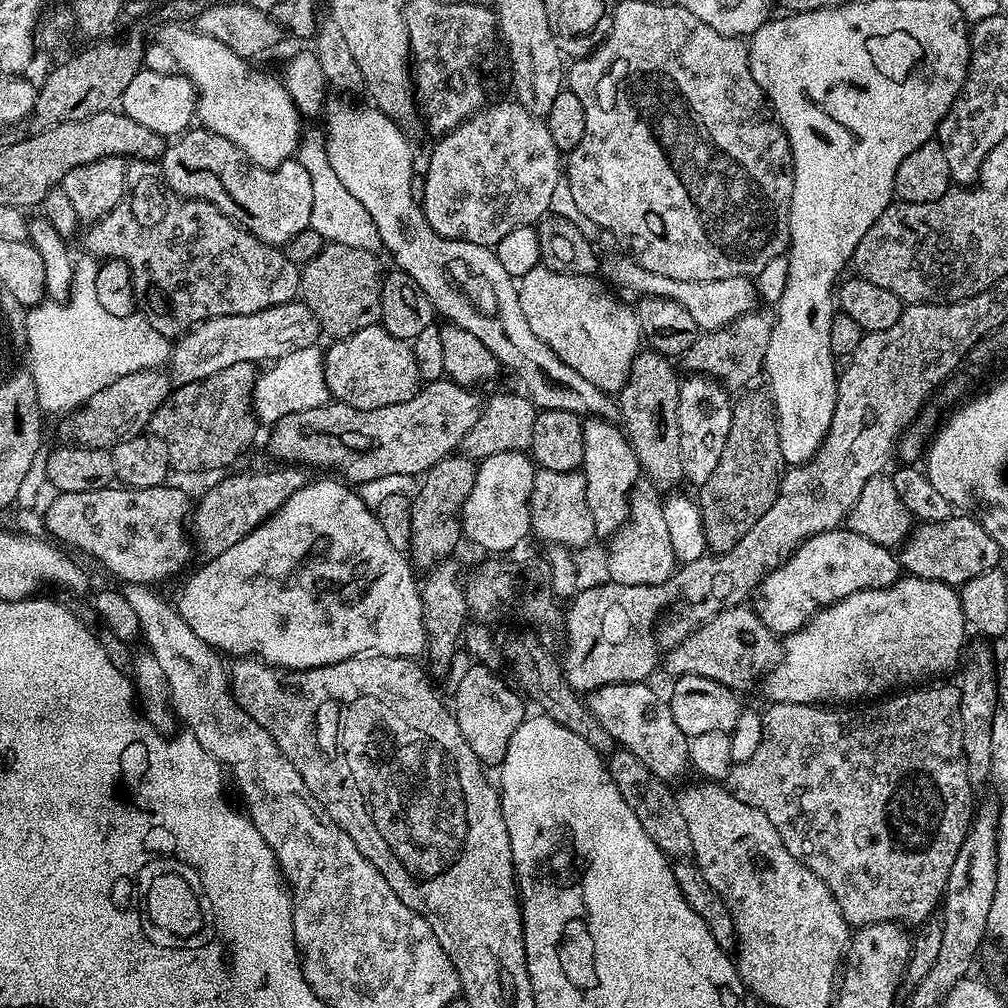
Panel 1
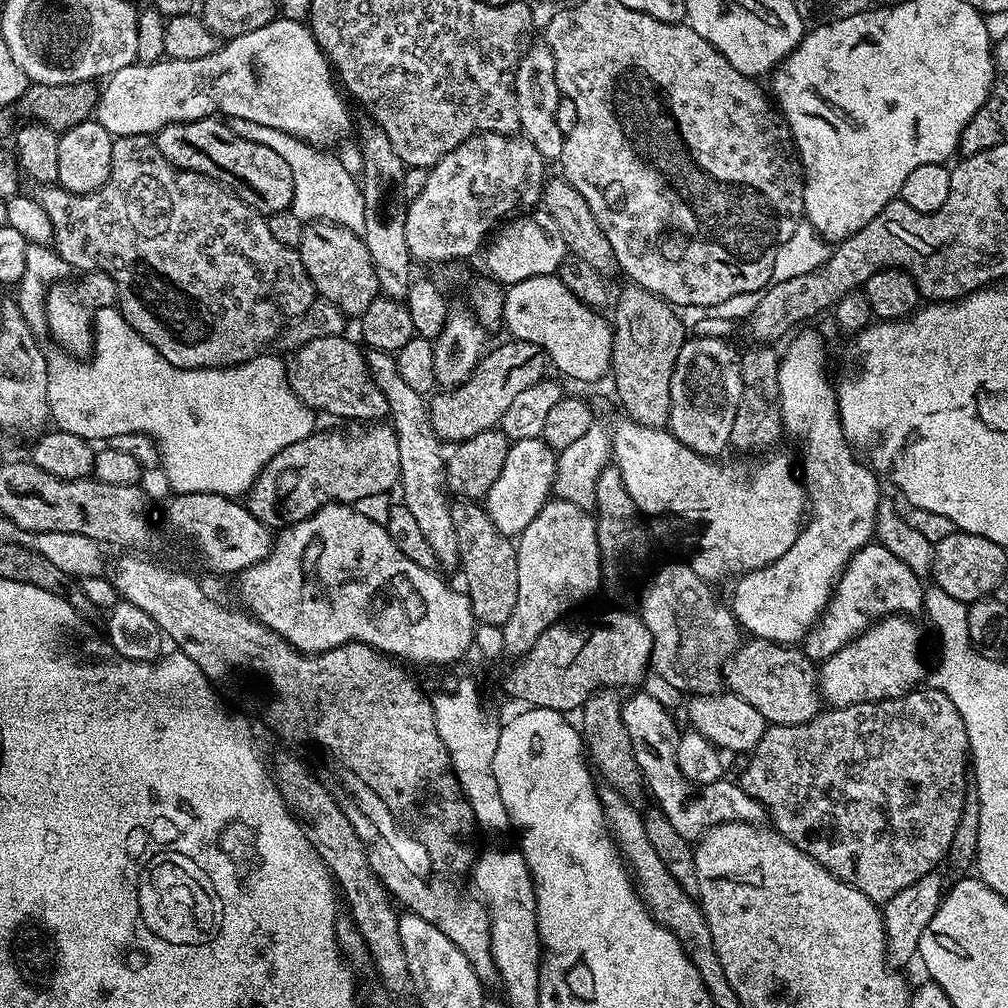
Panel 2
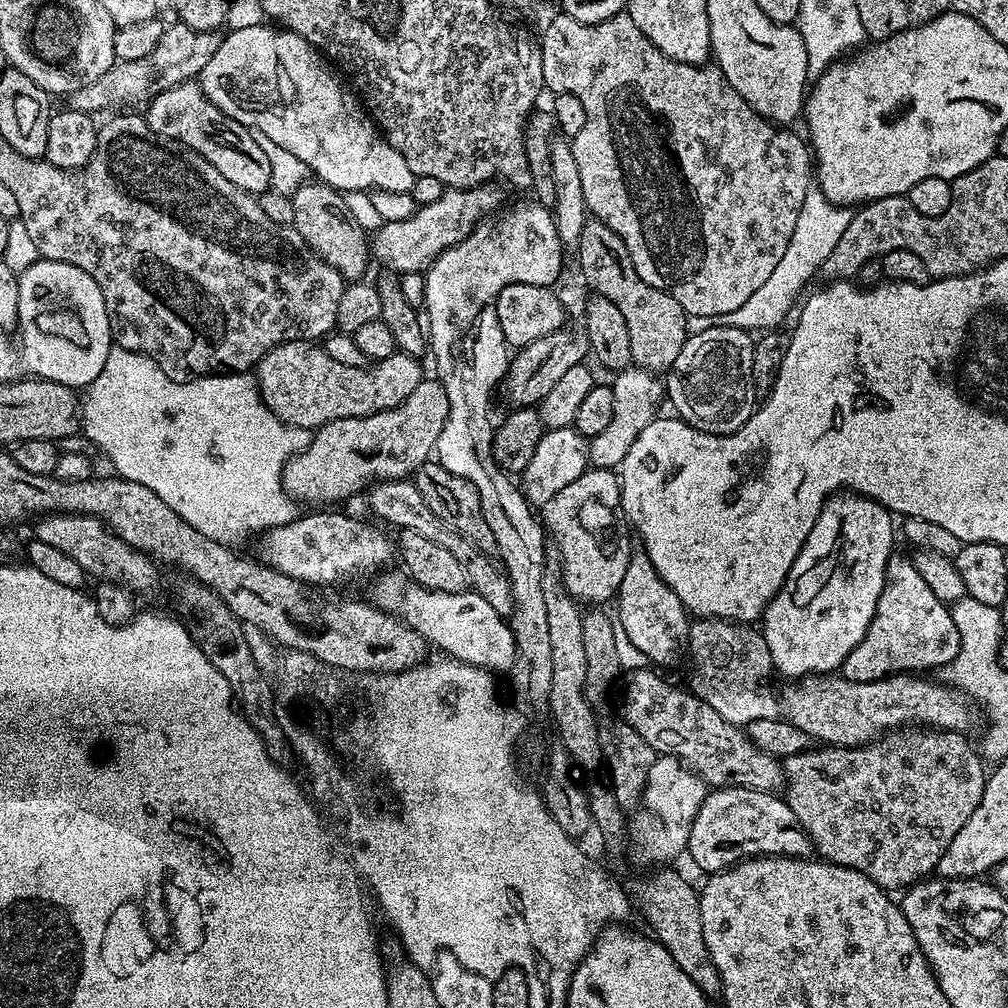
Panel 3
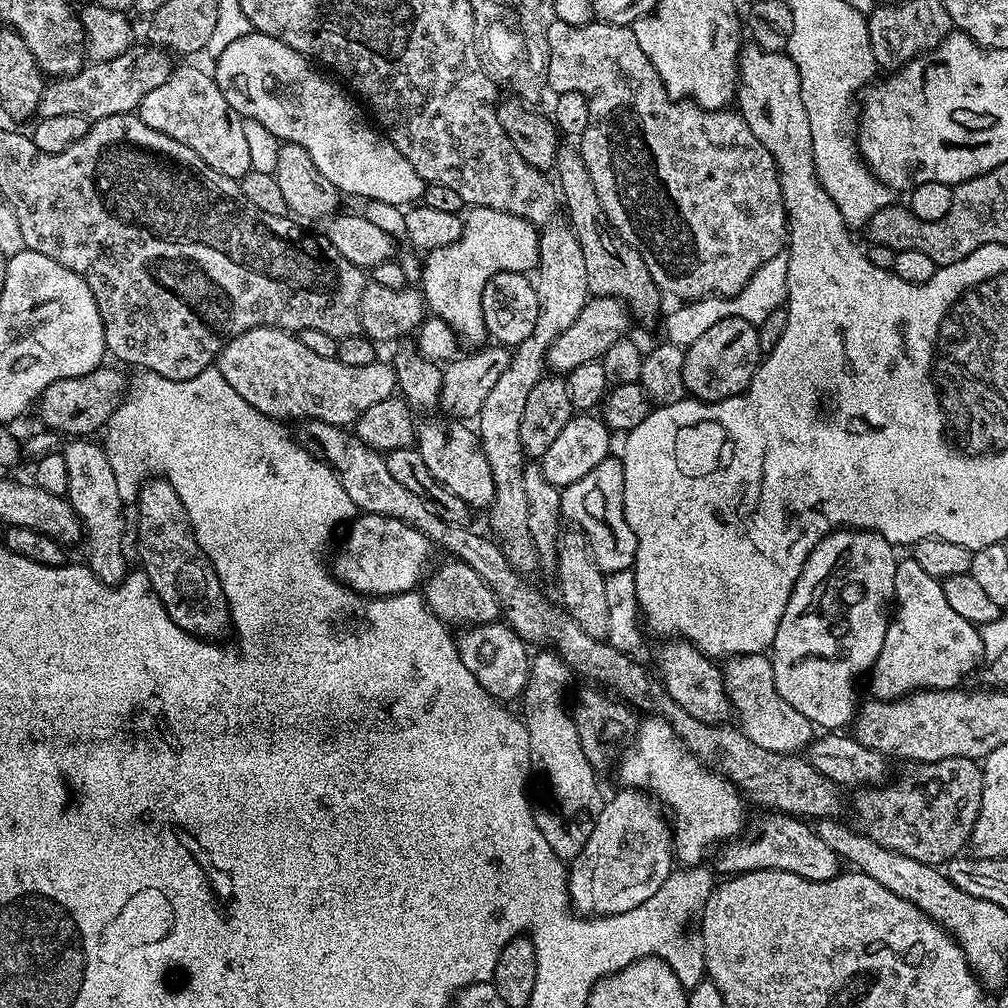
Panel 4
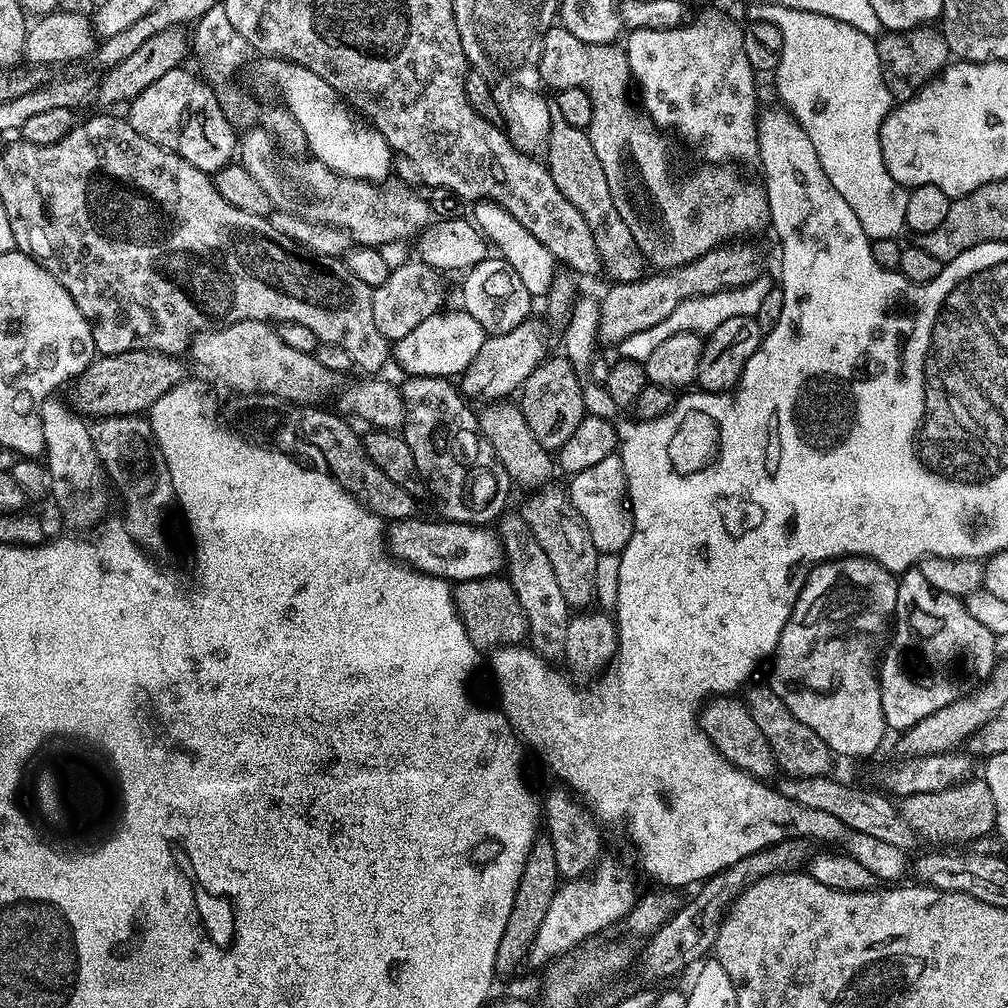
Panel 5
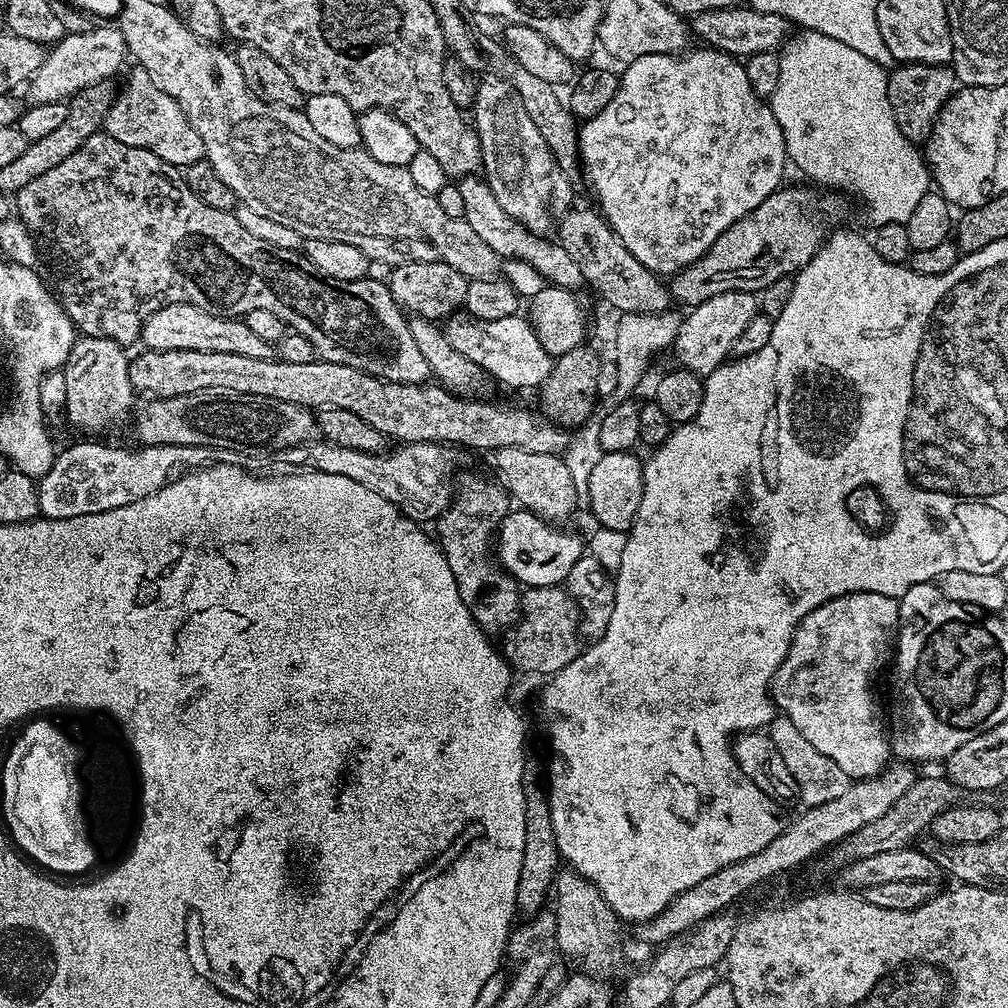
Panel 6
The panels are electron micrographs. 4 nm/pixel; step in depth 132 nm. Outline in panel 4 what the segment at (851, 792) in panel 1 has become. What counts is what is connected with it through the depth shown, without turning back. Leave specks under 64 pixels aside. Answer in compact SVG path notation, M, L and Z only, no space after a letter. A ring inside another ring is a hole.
M946 758L929 764L917 763L909 768L912 769L902 773L896 781L893 779L883 786L865 787L855 793L855 823L859 831L878 840L882 846L886 846L886 850L906 854L906 858L914 858L914 862L933 866L947 865L948 861L959 857L965 851L964 847L969 847L972 839L978 810L982 806L983 767L970 758Z

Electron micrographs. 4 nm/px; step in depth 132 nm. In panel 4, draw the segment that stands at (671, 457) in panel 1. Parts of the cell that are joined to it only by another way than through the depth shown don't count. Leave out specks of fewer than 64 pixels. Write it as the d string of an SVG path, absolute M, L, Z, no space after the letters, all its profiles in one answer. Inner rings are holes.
M561 147L556 156L555 174L560 175L558 179L558 192L562 197L562 208L568 211L566 215L567 223L571 224L578 242L582 246L582 255L586 257L586 282L588 291L593 297L614 296L624 301L628 305L631 319L640 324L652 324L661 319L660 299L662 293L659 286L650 278L650 270L646 270L646 262L642 262L642 254L634 250L622 237L619 236L608 223L606 210L602 210L602 202L598 198L598 190L594 190L594 182L590 182L590 170L586 170L586 162L580 157L579 151L575 147Z

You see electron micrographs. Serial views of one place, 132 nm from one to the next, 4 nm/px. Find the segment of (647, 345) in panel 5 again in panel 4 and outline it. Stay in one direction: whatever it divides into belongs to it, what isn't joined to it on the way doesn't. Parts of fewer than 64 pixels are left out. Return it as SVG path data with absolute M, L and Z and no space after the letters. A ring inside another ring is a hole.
M781 254L770 258L746 282L746 286L735 296L704 296L700 300L689 300L681 303L672 313L665 315L663 339L669 344L678 344L687 350L691 344L698 342L714 322L722 322L722 318L742 318L751 324L760 325L766 317L774 314L774 310L784 308L788 298L788 257Z

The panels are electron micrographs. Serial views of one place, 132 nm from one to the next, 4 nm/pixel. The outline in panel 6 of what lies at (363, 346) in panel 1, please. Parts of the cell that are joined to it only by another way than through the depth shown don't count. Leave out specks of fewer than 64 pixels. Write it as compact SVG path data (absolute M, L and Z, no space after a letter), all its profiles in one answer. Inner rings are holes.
M171 304L146 318L140 329L140 340L145 349L154 352L170 350L202 350L222 354L246 354L246 358L269 358L274 348L258 338L240 318L215 316L193 304Z

